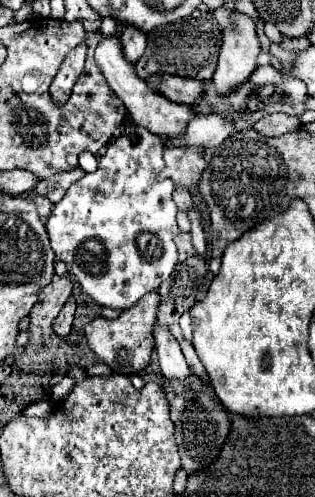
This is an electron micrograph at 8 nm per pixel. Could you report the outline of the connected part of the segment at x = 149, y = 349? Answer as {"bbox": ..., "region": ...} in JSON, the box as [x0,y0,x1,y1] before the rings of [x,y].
{"bbox":[85,294,159,376],"region":[[[145,294],[135,306],[123,310],[119,318],[95,318],[85,326],[85,336],[89,342],[89,348],[115,372],[115,374],[125,374],[133,376],[139,374],[149,366],[151,354],[153,354],[153,324],[155,324],[155,314],[159,306],[159,294]]]}

